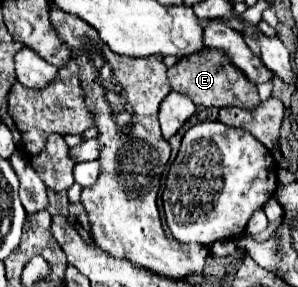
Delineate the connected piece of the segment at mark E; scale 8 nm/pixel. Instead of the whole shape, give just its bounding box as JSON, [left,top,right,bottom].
[168,48,260,110]

